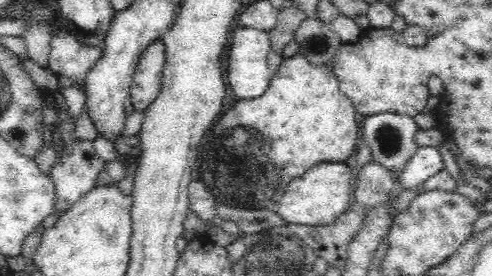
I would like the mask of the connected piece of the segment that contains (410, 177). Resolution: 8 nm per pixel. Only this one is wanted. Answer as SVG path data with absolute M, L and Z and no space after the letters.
M434 146L419 147L401 169L397 181L401 189L414 189L444 169L440 151Z

